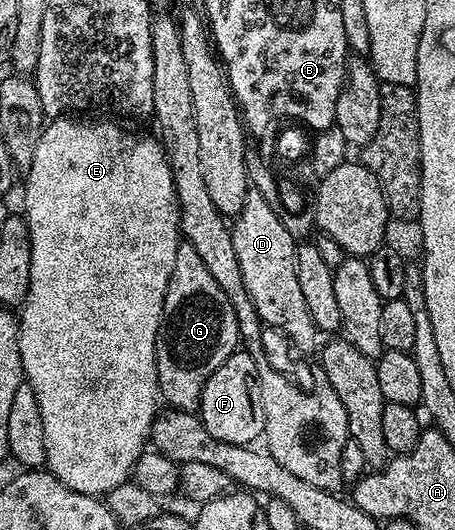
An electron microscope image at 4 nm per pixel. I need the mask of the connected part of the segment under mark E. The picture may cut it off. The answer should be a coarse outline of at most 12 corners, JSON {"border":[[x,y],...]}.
{"border":[[49,120],[19,310],[47,472],[130,481],[182,244],[165,146]]}

